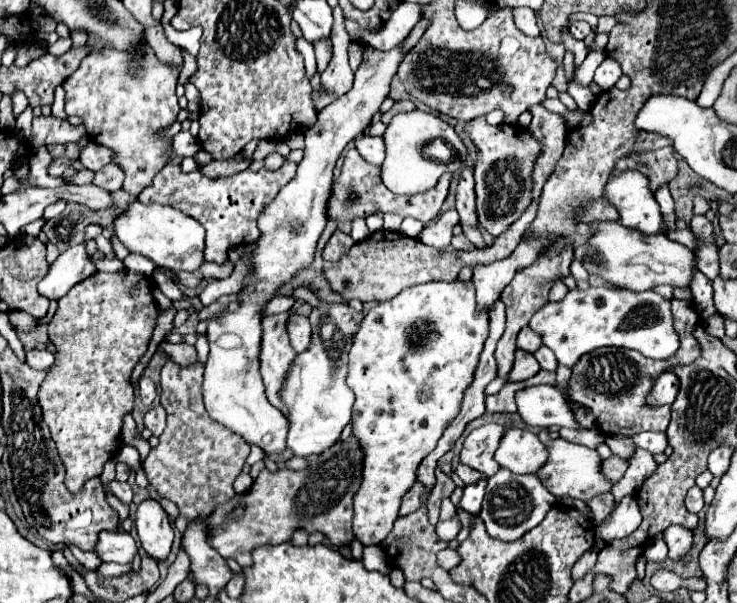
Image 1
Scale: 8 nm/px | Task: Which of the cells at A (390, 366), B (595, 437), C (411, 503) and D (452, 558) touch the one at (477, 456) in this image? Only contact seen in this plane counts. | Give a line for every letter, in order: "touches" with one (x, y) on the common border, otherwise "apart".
A: apart
B: apart
C: apart
D: apart

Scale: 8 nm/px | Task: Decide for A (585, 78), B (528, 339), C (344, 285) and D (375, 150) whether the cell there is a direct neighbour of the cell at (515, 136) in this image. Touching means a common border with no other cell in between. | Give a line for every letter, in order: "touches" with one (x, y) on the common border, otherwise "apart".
A: apart
B: apart
C: touches (516, 220)
D: apart

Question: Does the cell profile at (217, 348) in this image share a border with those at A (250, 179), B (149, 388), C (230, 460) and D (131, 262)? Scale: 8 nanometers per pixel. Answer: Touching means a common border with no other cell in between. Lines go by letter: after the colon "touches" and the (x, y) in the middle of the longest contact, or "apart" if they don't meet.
A: touches (269, 202)
B: apart
C: touches (215, 419)
D: apart

